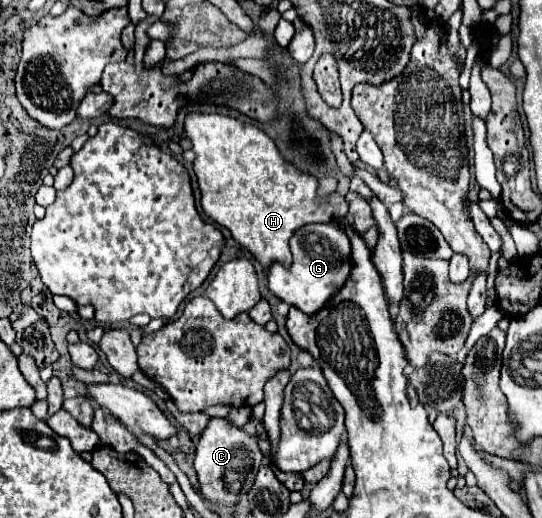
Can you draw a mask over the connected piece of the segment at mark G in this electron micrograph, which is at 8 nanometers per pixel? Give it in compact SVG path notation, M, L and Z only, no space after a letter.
M312 223L312 225L304 225L298 231L294 231L294 235L290 239L290 251L292 251L292 257L294 257L290 267L284 267L280 263L272 263L268 267L268 271L266 271L268 289L278 299L286 301L288 305L294 305L300 311L312 315L312 313L320 311L320 307L332 297L332 293L346 281L346 277L350 273L350 241L348 241L346 233L332 223Z

